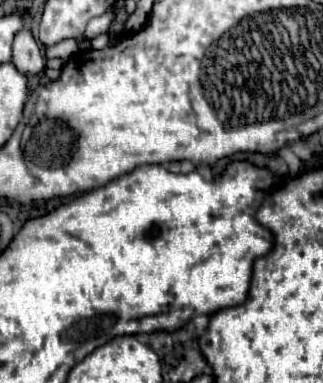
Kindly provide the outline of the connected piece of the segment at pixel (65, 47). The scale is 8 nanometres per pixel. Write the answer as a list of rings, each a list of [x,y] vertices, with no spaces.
[[[65,39],[65,41],[61,41],[61,43],[57,43],[57,45],[53,45],[53,47],[47,49],[47,59],[55,59],[55,57],[59,57],[59,59],[69,59],[69,57],[75,55],[77,51],[79,51],[77,41],[75,41],[75,39]]]

